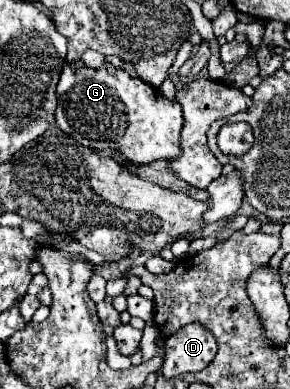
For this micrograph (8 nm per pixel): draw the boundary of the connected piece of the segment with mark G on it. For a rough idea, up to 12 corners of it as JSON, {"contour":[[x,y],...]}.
{"contour":[[110,63],[62,69],[56,125],[146,165],[180,153],[182,107]]}

